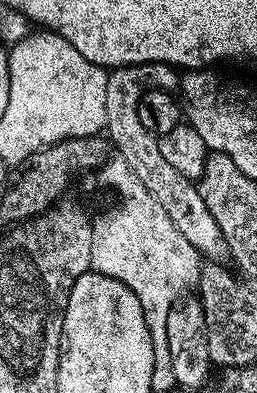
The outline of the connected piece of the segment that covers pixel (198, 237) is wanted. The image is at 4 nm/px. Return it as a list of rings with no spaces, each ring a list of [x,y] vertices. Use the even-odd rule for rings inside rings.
[[[143,62],[137,66],[118,66],[109,73],[106,80],[106,134],[115,153],[130,164],[134,176],[142,180],[146,192],[154,196],[157,206],[166,208],[166,216],[174,220],[174,228],[194,244],[194,248],[203,259],[213,263],[227,261],[231,255],[228,241],[222,236],[210,208],[206,208],[197,183],[182,176],[167,160],[162,160],[162,152],[157,138],[138,121],[138,100],[147,90],[175,91],[181,85],[182,78],[173,67],[164,62]]]

